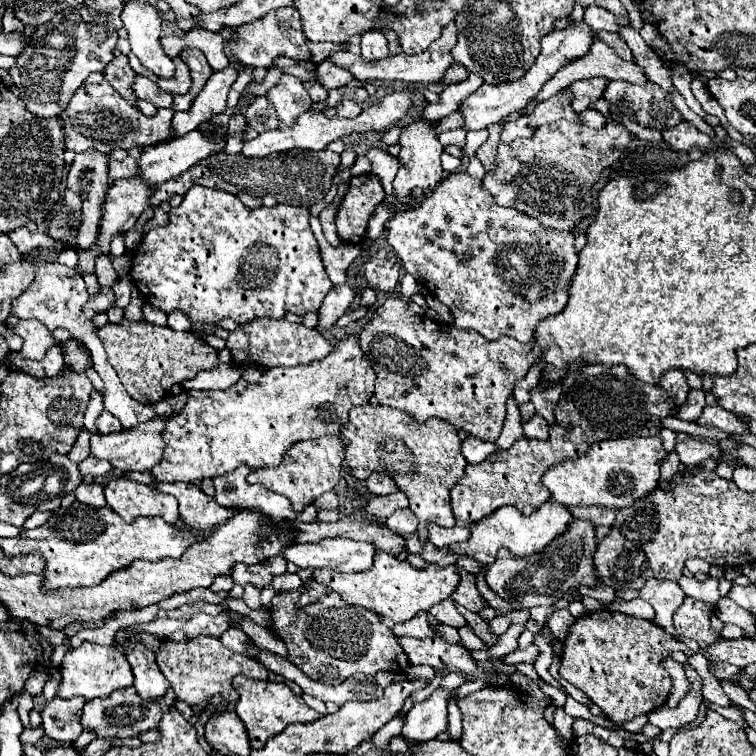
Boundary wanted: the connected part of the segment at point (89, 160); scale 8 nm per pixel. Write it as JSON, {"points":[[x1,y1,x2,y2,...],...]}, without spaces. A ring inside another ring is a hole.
{"points":[[87,150,75,156,75,162,69,170,67,188,71,188,75,194,83,198,81,228,75,234,77,246,81,248,89,248,99,232,99,208,109,188,107,160,109,156,101,156,101,152]]}

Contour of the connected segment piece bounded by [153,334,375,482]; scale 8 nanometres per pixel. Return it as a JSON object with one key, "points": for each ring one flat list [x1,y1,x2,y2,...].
{"points":[[349,334,343,340,339,340,335,344,335,348,331,350,331,354,325,356,323,360,315,360,313,364,299,364,299,366,293,366,293,368,277,366,277,368,265,370,263,376,261,376,261,380,257,384,251,384,251,382,247,382,247,380,241,378,237,384,233,384,227,390,189,390,189,398,187,398,187,404,183,406,183,410,175,418,167,420,167,432,163,432,163,438,167,440,167,448,165,448,165,456,159,462,159,466,153,468,155,482,179,482,179,480,183,480,183,482,201,482,203,478,213,478,213,476,219,476,219,474,227,474,227,472,235,470,239,464,249,464,253,470,263,468,263,466,277,466,277,464,281,464,283,454,295,442,313,440,313,438,327,436,327,434,339,434,341,426,347,422,349,410,355,408,355,406,359,406,359,404,367,404,369,398,373,396,373,382,375,382,375,372,373,372,371,364,367,364,365,352,359,348,359,336,357,334]]}

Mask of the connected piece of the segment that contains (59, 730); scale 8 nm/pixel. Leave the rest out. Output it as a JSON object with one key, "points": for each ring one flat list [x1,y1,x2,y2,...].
{"points":[[73,696,69,700,63,698,53,698,43,710,43,730,51,740,57,742,75,742,81,732,81,710,83,710,85,698,83,696]]}

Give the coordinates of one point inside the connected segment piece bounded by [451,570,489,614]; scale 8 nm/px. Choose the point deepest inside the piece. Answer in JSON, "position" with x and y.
{"position":[467,595]}

